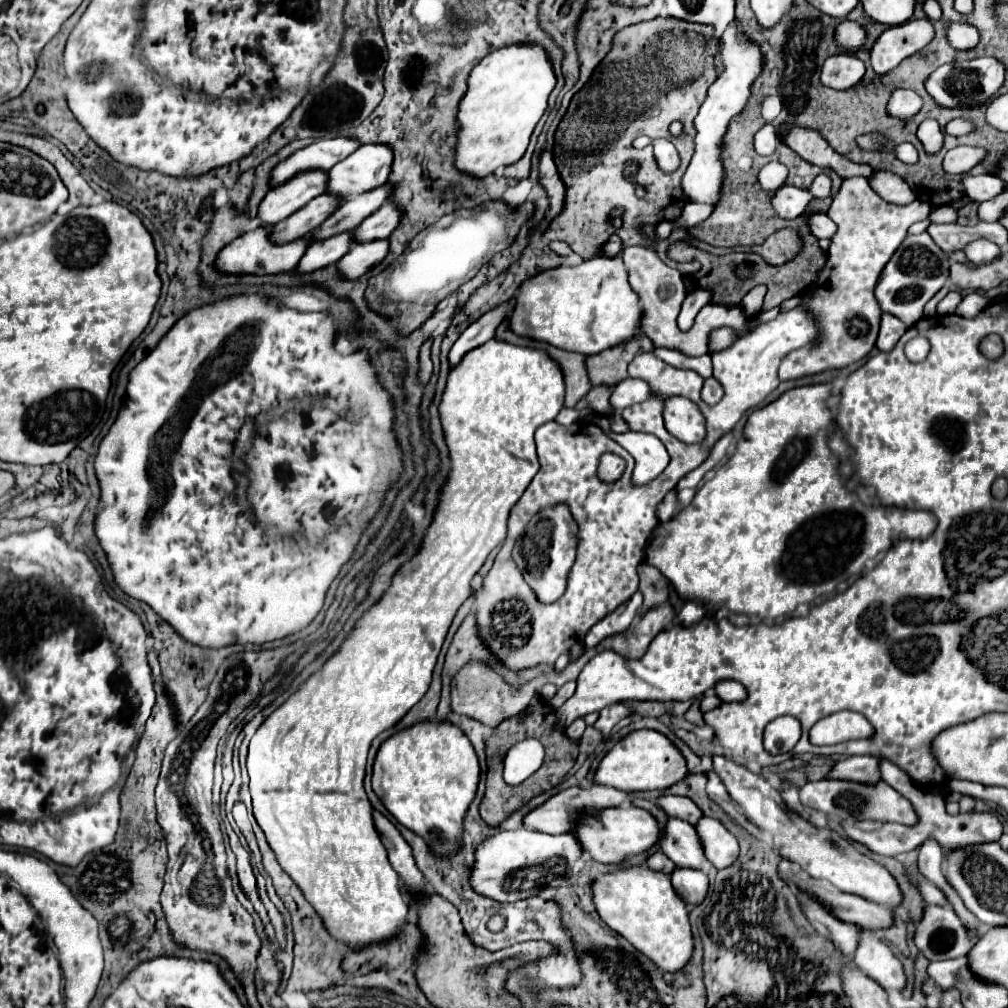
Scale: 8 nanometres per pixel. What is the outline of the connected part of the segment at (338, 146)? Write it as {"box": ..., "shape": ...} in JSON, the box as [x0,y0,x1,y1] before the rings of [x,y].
{"box":[271,137,361,187],"shape":[[[335,137],[335,139],[317,141],[297,153],[293,153],[283,163],[279,163],[271,171],[271,187],[291,179],[297,171],[307,171],[307,169],[329,171],[341,159],[351,155],[359,145],[361,143],[357,143],[357,139],[349,139],[349,137]]]}

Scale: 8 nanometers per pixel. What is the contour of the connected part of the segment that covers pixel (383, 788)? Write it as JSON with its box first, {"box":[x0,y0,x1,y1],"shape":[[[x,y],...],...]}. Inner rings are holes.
{"box":[371,721,479,859],"shape":[[[423,721],[379,747],[371,783],[385,809],[403,827],[421,835],[435,857],[449,859],[463,847],[463,821],[477,795],[479,773],[473,745],[459,727]]]}

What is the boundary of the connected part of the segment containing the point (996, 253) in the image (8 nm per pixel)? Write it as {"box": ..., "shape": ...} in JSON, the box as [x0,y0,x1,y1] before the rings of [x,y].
{"box":[965,239,1001,265],"shape":[[[979,239],[965,247],[965,255],[975,265],[987,265],[1001,257],[1001,247],[997,247],[995,243],[991,243],[987,239]]]}

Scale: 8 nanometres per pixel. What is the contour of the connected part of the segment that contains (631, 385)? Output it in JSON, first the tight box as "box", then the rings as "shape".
{"box":[611,377,653,413],"shape":[[[627,377],[627,379],[623,379],[623,381],[619,381],[615,385],[613,395],[611,395],[611,405],[619,413],[625,407],[635,405],[635,403],[643,403],[643,401],[647,401],[651,397],[653,397],[653,391],[651,391],[649,383],[645,383],[643,379]]]}

